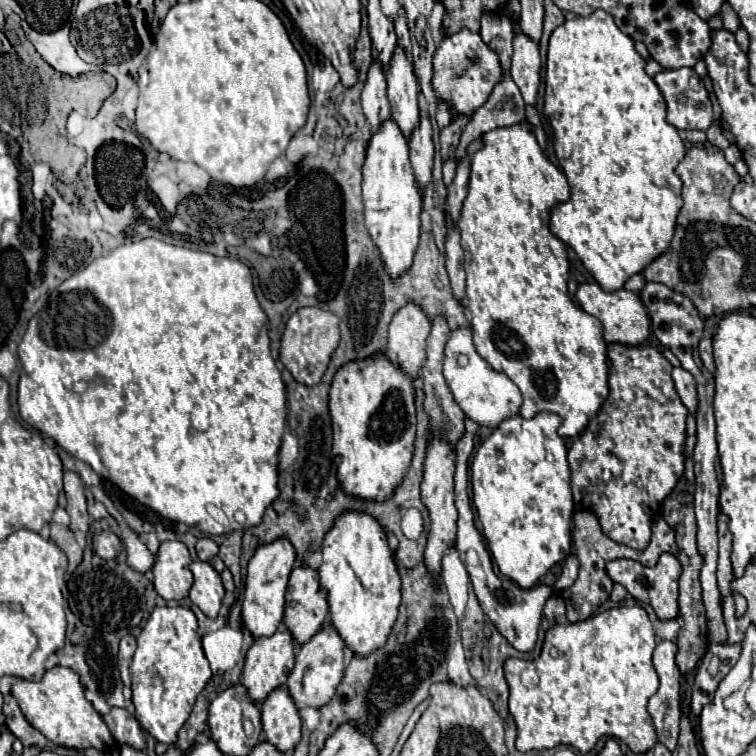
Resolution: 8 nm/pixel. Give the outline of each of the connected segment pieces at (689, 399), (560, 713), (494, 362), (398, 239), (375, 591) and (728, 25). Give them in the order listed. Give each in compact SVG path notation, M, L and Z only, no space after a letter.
M674 367L672 371L672 379L674 379L674 385L676 385L676 391L682 399L682 403L688 407L690 413L696 413L696 383L694 383L694 377L684 371L682 367Z
M620 605L578 623L552 625L544 635L542 651L534 661L510 657L504 663L510 687L510 715L516 723L516 749L526 753L532 749L572 745L580 753L588 753L600 737L620 739L634 753L646 753L652 749L658 743L658 737L646 703L660 685L652 665L654 647L654 627L640 605Z
M526 123L494 129L490 133L484 133L484 147L472 155L472 171L470 171L470 183L468 183L468 195L464 199L462 215L460 215L460 235L462 235L462 249L464 249L464 269L466 269L466 295L470 299L470 313L472 313L472 335L474 345L478 353L490 363L494 371L500 371L512 379L512 383L520 389L524 401L520 407L520 415L524 419L536 417L540 411L554 413L562 419L562 425L558 427L560 437L576 437L584 431L584 427L598 415L602 403L608 399L608 365L606 365L606 343L604 343L604 327L602 323L588 315L584 309L574 305L574 301L568 297L566 281L568 281L568 253L566 245L554 237L548 229L550 219L550 207L558 201L566 201L570 197L570 187L560 169L556 169L542 153L542 149L536 143L536 137L530 133Z
M394 119L380 123L378 131L372 133L366 147L366 161L362 167L362 197L364 197L364 217L372 241L378 245L384 259L386 271L392 277L402 275L410 265L420 237L420 211L422 211L422 191L416 185L414 169L410 163L408 139L396 127Z
M344 511L332 523L328 535L324 535L322 543L322 565L320 565L320 585L328 591L328 605L330 605L330 621L336 631L342 635L346 645L360 657L366 657L370 651L382 647L386 637L396 621L398 605L400 605L400 575L394 559L394 551L388 545L386 531L382 523L366 513L366 511Z
M724 3L724 7L720 7L720 17L722 17L722 23L724 23L724 29L730 31L730 33L736 33L740 29L740 21L738 21L738 15L732 11L732 7L728 3Z

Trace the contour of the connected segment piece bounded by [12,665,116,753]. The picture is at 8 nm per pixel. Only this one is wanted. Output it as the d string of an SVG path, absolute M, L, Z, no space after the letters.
M52 667L44 673L44 677L36 681L18 679L12 687L12 697L18 701L28 723L38 729L48 741L72 749L88 749L94 747L98 751L114 751L116 741L108 731L102 715L92 707L92 703L84 697L84 687L80 677L68 667Z

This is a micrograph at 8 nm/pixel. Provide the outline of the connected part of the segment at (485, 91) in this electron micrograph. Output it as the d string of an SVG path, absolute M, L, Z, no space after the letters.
M466 27L446 37L434 53L434 91L440 99L452 103L456 113L472 115L480 105L484 105L492 87L500 81L500 75L502 67L498 55L482 41L478 33L472 33Z

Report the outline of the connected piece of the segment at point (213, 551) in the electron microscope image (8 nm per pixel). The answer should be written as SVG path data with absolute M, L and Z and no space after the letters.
M202 537L196 543L196 553L200 561L210 561L214 555L218 555L218 543L212 541L210 537Z

